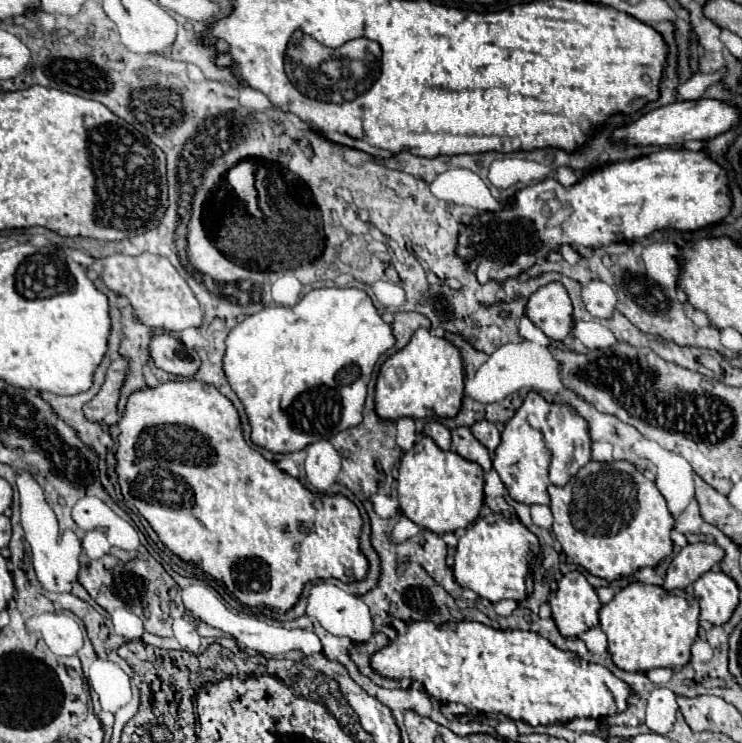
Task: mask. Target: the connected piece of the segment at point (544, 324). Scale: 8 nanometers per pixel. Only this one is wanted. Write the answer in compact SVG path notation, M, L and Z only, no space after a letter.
M558 282L538 288L526 302L526 316L552 340L564 340L572 330L572 302Z

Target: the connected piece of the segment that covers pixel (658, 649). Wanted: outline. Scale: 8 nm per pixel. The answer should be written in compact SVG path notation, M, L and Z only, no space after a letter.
M632 582L600 608L600 628L608 636L608 652L614 664L626 672L648 672L658 666L682 668L690 660L690 646L698 636L698 614L698 600L686 590L666 590L662 586Z

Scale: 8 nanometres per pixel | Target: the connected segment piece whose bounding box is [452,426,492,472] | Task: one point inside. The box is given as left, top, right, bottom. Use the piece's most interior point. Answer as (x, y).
(463, 442)

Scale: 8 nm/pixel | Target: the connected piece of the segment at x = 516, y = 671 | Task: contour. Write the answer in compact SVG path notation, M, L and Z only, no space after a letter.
M412 622L406 634L398 634L384 650L372 656L372 668L388 678L410 676L418 680L422 688L436 700L462 702L476 712L504 714L512 720L528 722L530 726L566 724L574 718L604 718L628 708L628 698L634 694L632 688L616 678L602 664L586 662L576 652L564 652L550 644L536 632L524 630L498 630L480 622L456 622L456 624L434 624L434 622Z

